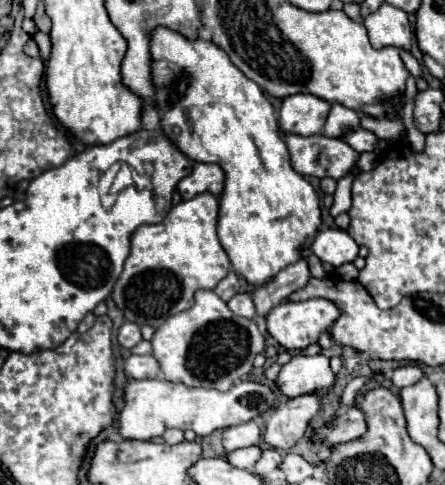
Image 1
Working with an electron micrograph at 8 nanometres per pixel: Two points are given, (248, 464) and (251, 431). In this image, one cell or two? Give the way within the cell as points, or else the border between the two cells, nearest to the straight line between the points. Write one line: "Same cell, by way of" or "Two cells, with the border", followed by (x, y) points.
Two cells, with the border (227, 453), (231, 451), (236, 451), (238, 448), (245, 448), (248, 446), (262, 444)

